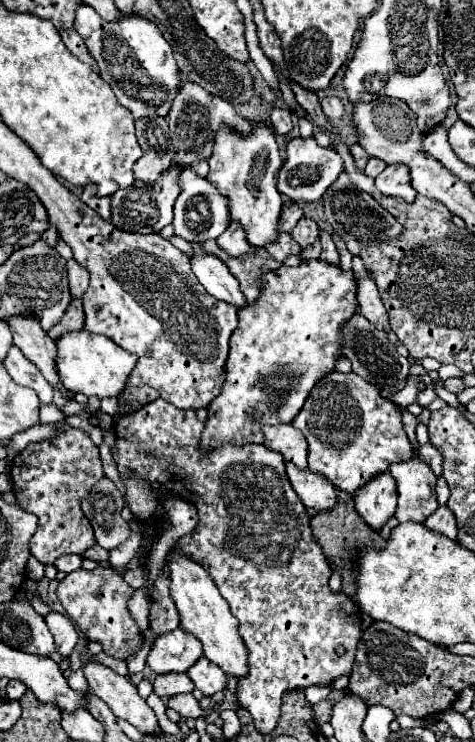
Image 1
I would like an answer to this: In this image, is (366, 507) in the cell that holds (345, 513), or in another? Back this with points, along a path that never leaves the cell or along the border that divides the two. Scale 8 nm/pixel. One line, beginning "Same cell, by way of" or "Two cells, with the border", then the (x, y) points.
Two cells, with the border (354, 496), (353, 501), (359, 517), (362, 517), (363, 521), (371, 529), (379, 532)

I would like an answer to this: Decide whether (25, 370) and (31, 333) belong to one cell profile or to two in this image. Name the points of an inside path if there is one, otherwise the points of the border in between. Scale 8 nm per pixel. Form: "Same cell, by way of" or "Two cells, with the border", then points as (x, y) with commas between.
Two cells, with the border (13, 345), (16, 345), (23, 352), (23, 355), (39, 368), (43, 377), (54, 388)

